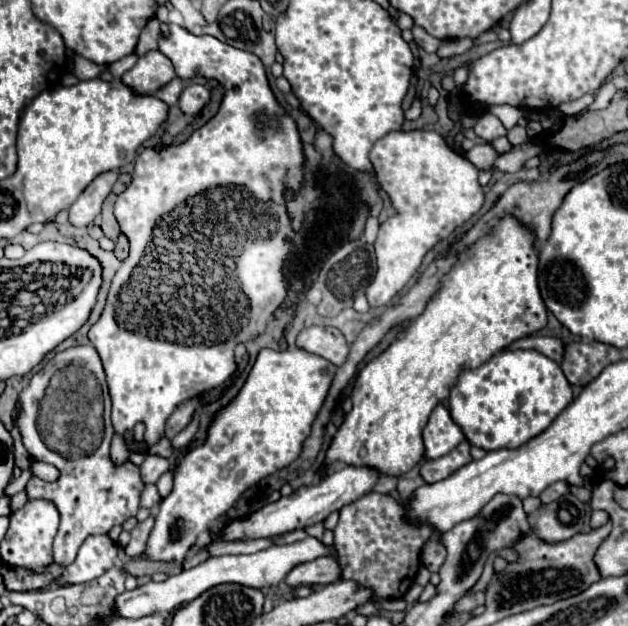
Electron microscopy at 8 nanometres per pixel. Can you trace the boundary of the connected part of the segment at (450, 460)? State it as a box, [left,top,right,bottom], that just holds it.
[421,440,473,484]

